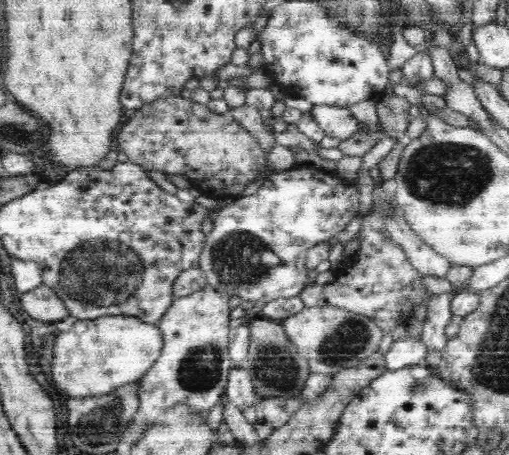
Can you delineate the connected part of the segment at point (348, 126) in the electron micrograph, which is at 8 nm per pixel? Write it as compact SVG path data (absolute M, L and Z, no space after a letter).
M319 104L310 109L312 119L322 128L327 136L348 140L359 129L359 123L348 107L330 107Z

